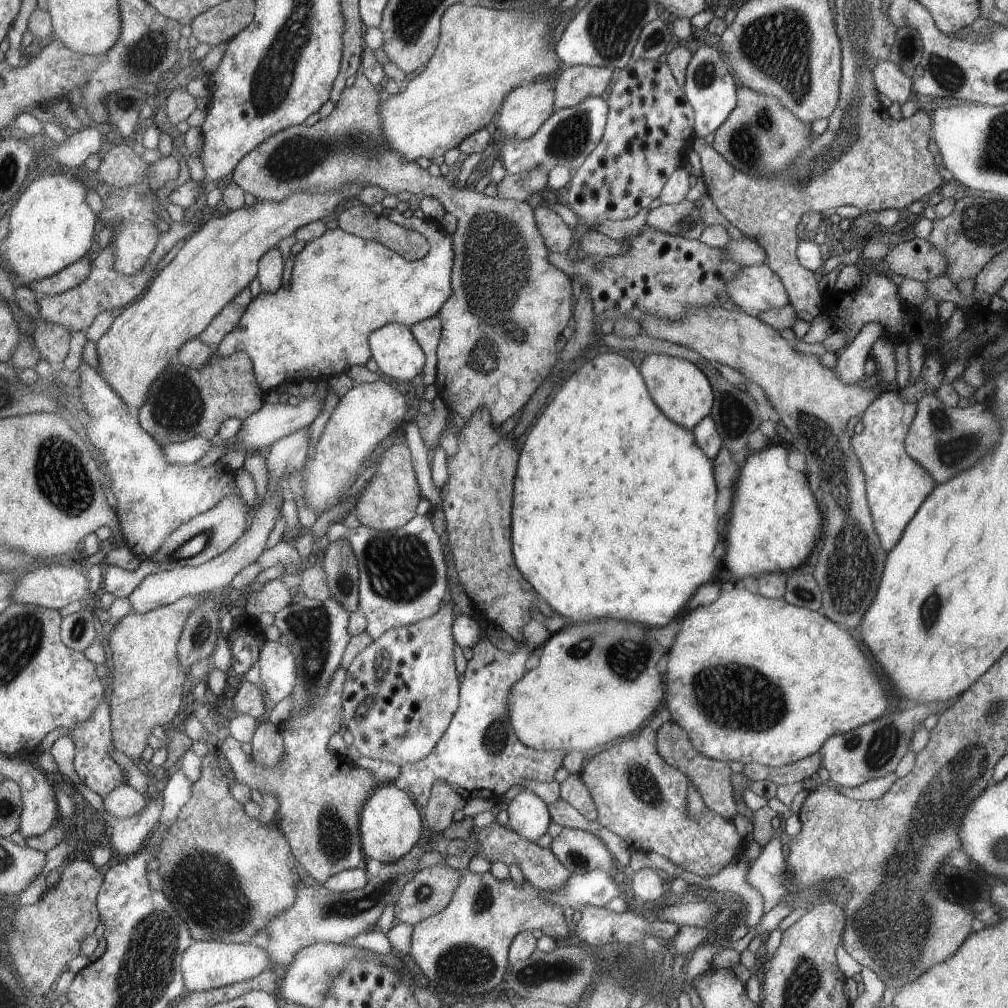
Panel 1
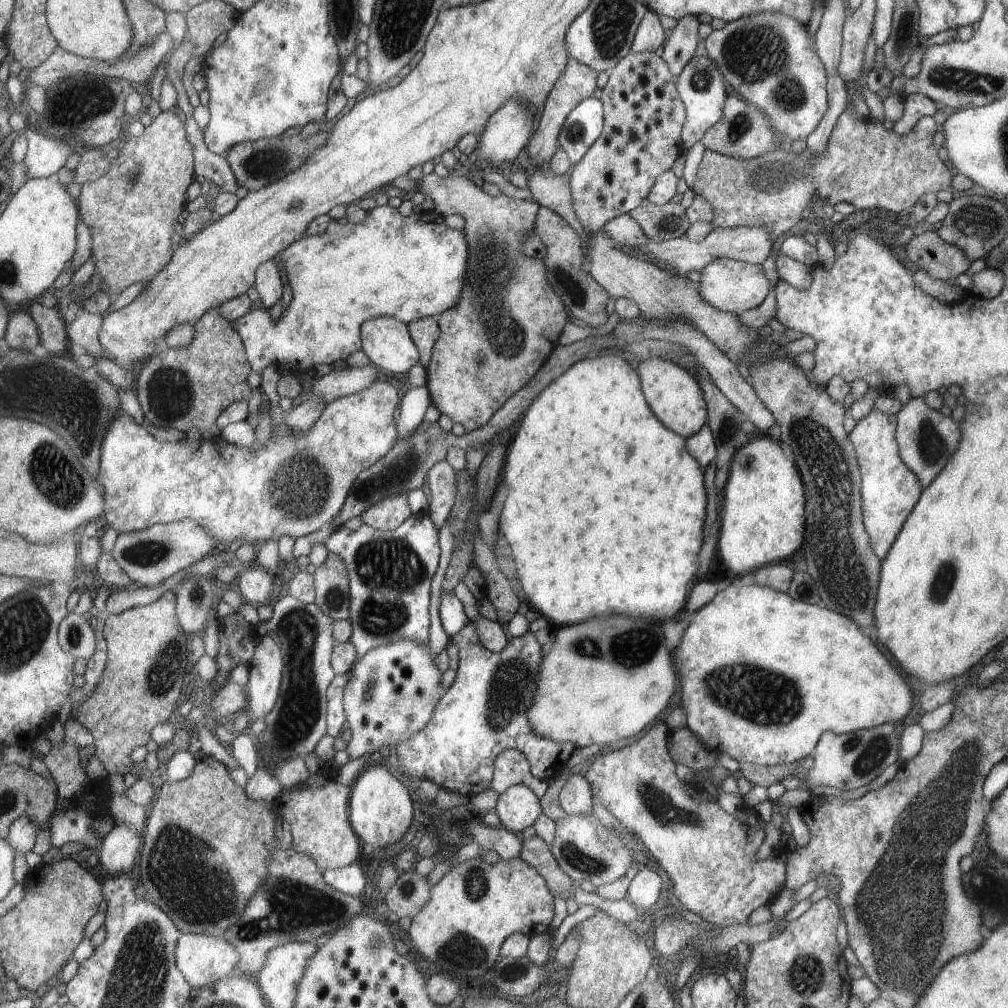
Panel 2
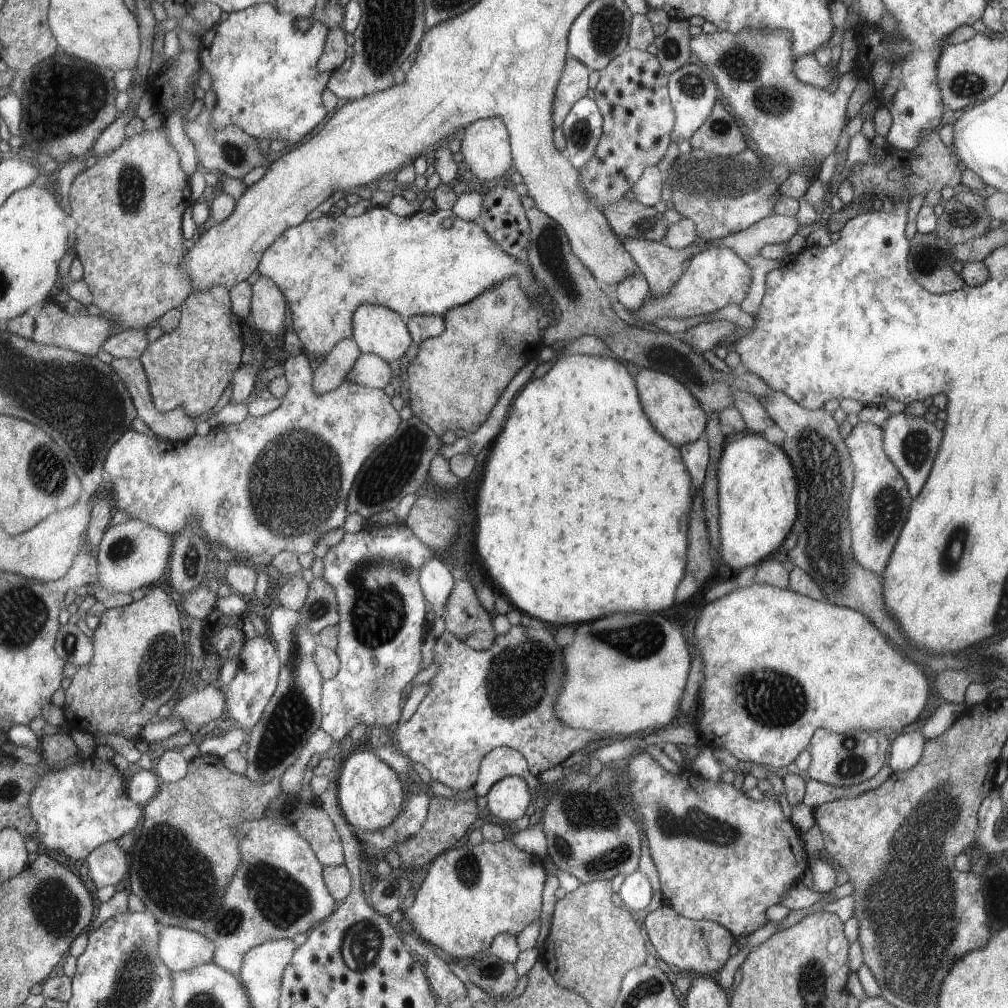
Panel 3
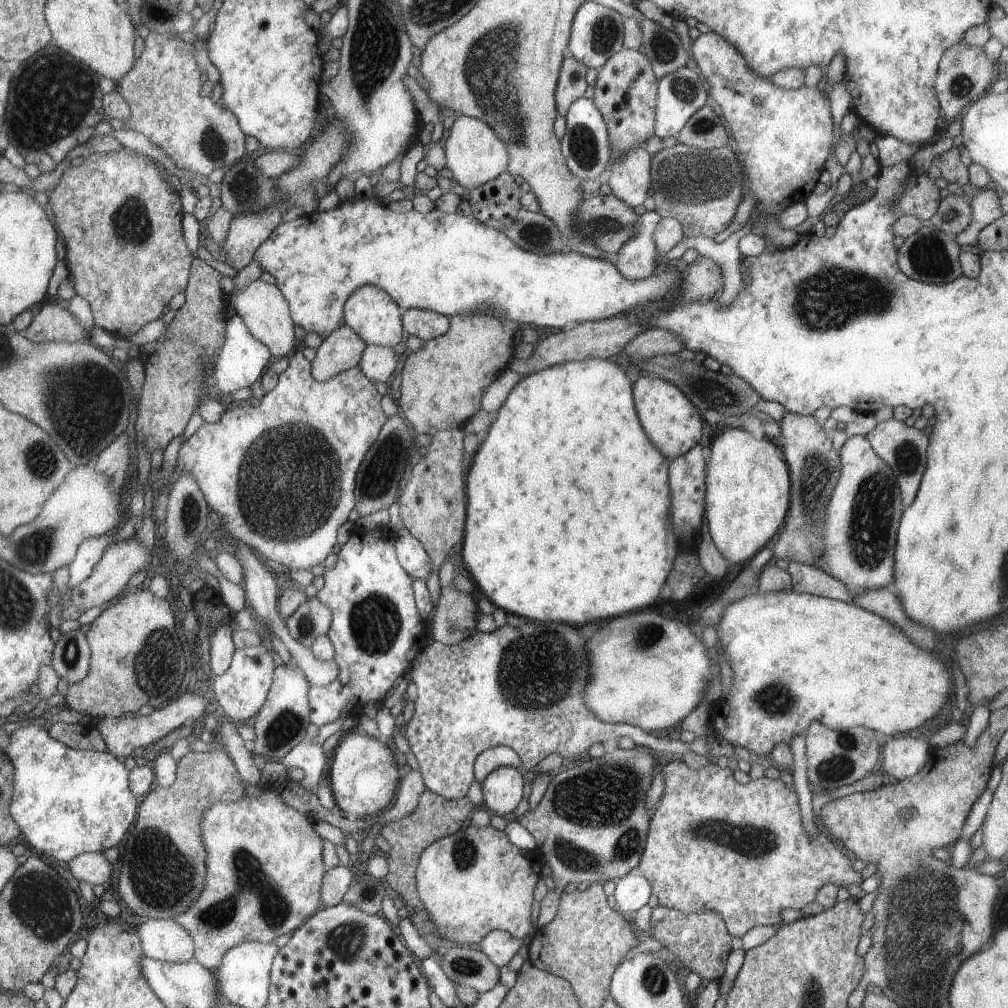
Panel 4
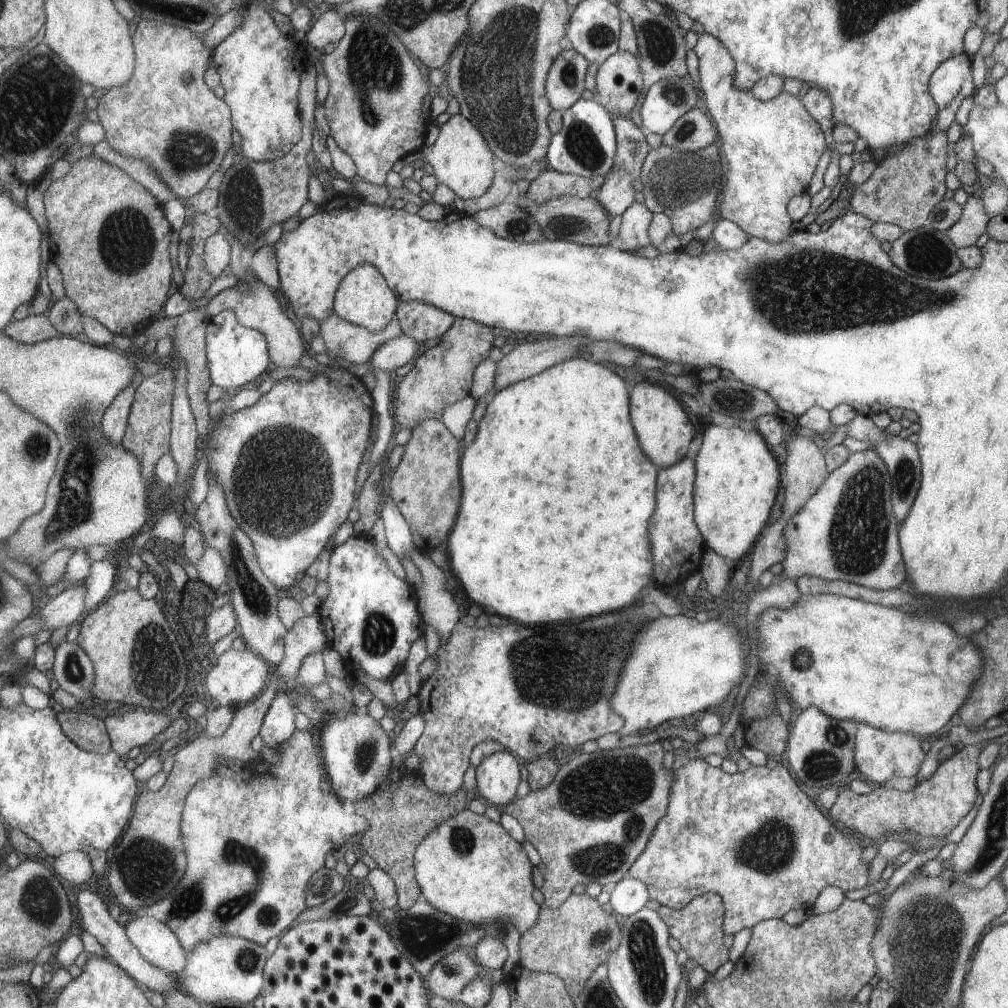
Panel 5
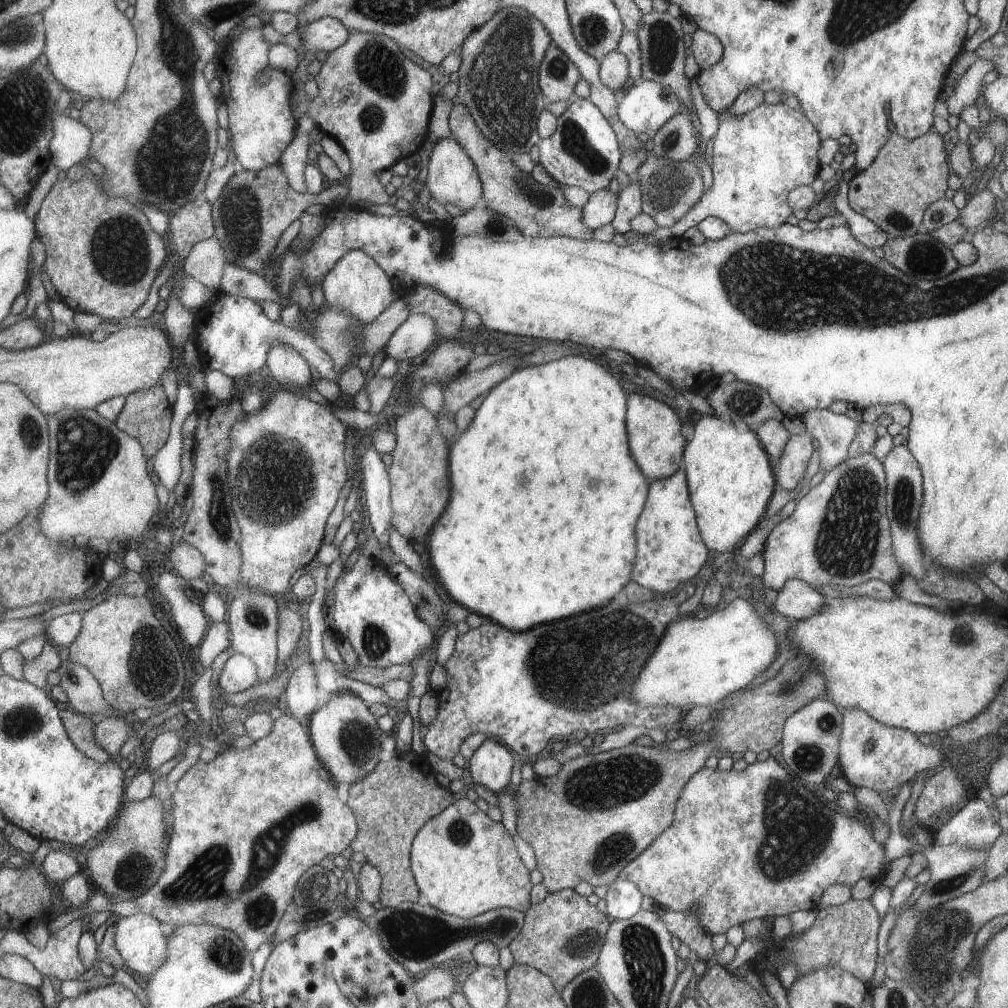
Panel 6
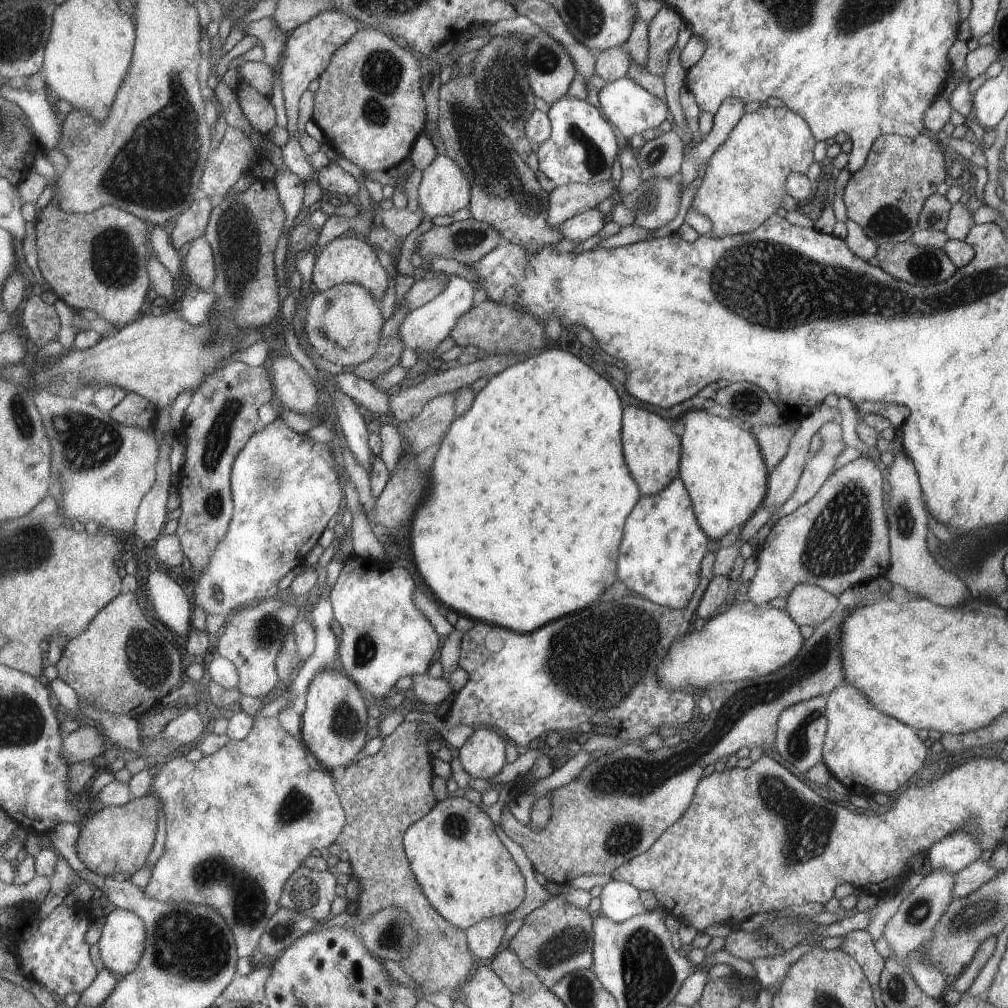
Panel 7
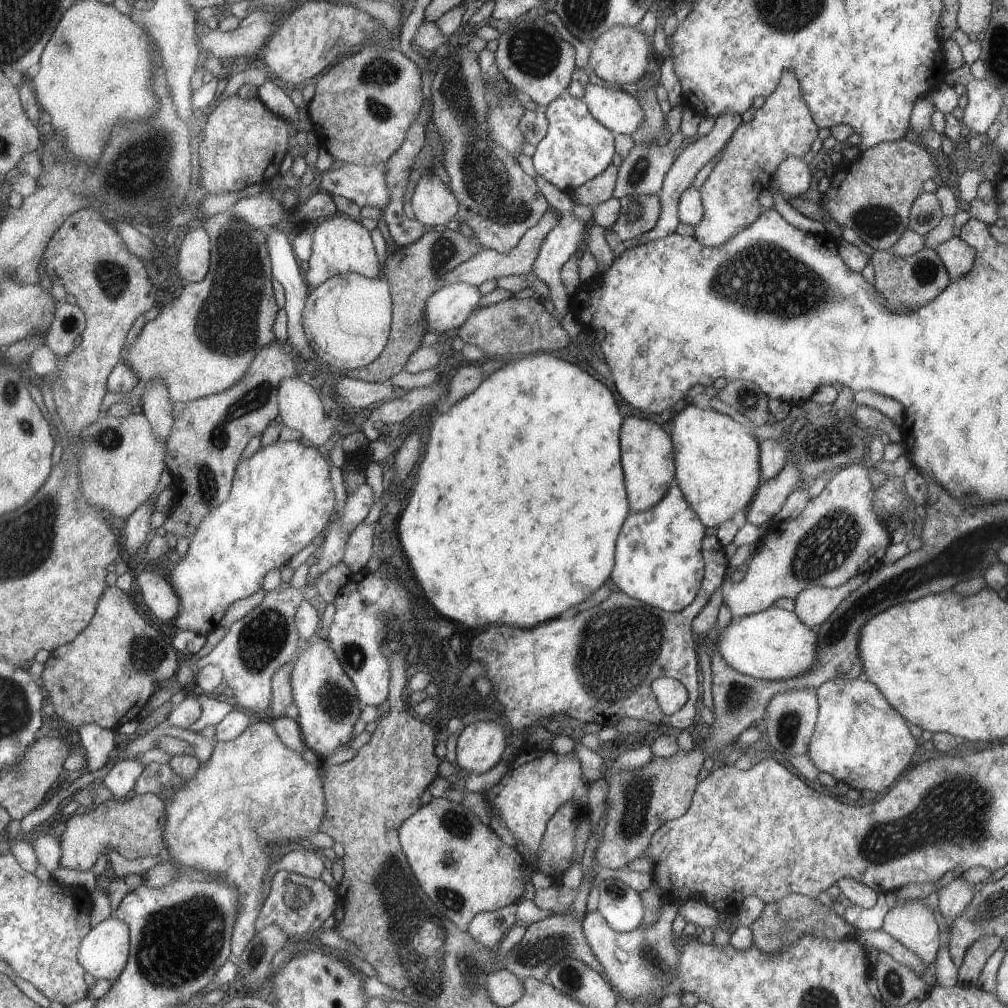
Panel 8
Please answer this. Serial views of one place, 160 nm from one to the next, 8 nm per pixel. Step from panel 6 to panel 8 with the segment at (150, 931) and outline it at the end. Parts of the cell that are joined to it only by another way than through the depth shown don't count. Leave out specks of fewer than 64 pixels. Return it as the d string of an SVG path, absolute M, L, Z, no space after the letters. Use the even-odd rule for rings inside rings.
M112 915L97 924L79 946L79 963L94 980L117 982L130 961L131 933L127 922Z

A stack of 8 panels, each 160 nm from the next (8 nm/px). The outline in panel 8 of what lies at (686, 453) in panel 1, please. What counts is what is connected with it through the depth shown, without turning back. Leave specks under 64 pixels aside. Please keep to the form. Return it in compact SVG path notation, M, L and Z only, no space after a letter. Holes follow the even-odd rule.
M543 352L543 354L527 355L525 358L519 358L515 360L513 364L504 364L499 370L486 376L484 380L479 384L476 390L473 390L471 394L467 394L464 398L461 398L459 402L455 402L449 406L437 406L432 410L429 415L426 424L429 427L429 433L427 437L427 443L425 445L425 453L421 457L421 463L417 466L416 482L411 492L407 493L407 500L401 507L400 514L397 517L397 535L405 558L407 557L408 564L413 570L413 576L415 580L419 582L425 598L433 604L433 608L443 616L447 618L447 622L456 622L461 624L463 628L481 628L481 626L489 625L508 625L518 628L533 628L533 626L541 624L541 622L550 621L555 616L561 616L561 612L565 612L569 606L573 607L580 602L583 602L587 596L590 596L593 590L597 590L609 578L609 572L613 569L613 546L615 546L615 538L617 538L617 532L619 532L623 522L625 522L625 516L627 516L627 498L625 488L625 476L621 472L622 464L619 464L619 428L621 426L621 416L617 412L617 404L613 400L613 394L595 378L585 374L581 368L577 368L575 364L570 364L565 360L559 360L559 358L553 358L551 354Z

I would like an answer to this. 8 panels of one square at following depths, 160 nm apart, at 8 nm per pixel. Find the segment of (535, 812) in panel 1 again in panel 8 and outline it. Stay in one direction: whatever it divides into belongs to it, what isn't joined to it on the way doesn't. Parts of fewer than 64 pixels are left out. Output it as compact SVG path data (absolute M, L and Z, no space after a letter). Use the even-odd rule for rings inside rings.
M497 720L475 721L463 726L457 738L455 748L456 764L467 772L480 774L490 770L499 762L501 752L505 748L505 736L501 728L495 724Z

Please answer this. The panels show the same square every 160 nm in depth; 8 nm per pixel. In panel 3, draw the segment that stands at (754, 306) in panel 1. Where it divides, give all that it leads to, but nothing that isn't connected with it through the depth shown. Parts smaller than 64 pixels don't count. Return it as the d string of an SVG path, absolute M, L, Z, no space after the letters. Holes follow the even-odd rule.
M711 247L688 258L685 269L677 283L661 298L647 298L645 302L633 311L641 323L649 323L655 318L687 318L695 315L714 313L724 306L739 303L749 288L751 270L732 250L723 247Z

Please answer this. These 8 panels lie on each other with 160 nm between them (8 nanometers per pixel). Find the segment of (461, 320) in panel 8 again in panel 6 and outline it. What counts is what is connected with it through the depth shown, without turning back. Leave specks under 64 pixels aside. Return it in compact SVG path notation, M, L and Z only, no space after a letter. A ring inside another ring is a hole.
M409 313L386 342L384 356L397 363L409 361L437 341L434 322L429 317Z

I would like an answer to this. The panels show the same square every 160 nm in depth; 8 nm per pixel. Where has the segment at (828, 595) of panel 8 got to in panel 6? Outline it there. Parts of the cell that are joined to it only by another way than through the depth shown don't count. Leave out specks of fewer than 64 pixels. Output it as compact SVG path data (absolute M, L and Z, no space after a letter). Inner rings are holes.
M790 579L777 592L774 608L783 617L804 619L818 613L825 598L817 589L799 579Z

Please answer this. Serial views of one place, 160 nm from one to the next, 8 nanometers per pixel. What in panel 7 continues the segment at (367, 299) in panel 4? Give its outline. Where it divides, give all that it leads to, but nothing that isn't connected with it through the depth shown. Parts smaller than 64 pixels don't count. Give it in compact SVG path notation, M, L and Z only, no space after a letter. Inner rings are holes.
M340 236L329 241L314 260L311 282L314 292L317 293L339 283L353 283L375 294L381 302L385 294L385 286L387 286L387 276L375 258L375 252L369 248L367 243L355 237Z

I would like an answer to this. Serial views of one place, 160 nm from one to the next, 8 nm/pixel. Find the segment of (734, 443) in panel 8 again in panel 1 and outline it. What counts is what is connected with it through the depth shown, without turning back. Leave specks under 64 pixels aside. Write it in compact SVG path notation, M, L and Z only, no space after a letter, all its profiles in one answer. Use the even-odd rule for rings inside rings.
M770 441L763 449L748 454L740 466L739 478L735 485L734 497L730 503L728 526L725 534L724 567L737 579L756 577L757 572L787 572L797 568L809 556L815 540L821 536L821 514L813 500L807 480L801 472L787 466L787 450L781 441Z

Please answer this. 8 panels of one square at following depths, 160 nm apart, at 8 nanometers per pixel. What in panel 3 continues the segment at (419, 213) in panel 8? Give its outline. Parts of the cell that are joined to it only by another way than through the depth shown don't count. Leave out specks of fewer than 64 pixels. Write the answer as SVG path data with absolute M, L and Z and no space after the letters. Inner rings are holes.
M499 117L479 119L467 125L464 132L456 158L466 162L468 169L481 182L493 180L493 178L499 180L505 176L505 172L513 162L513 155L510 153L509 131L506 129L503 119Z

